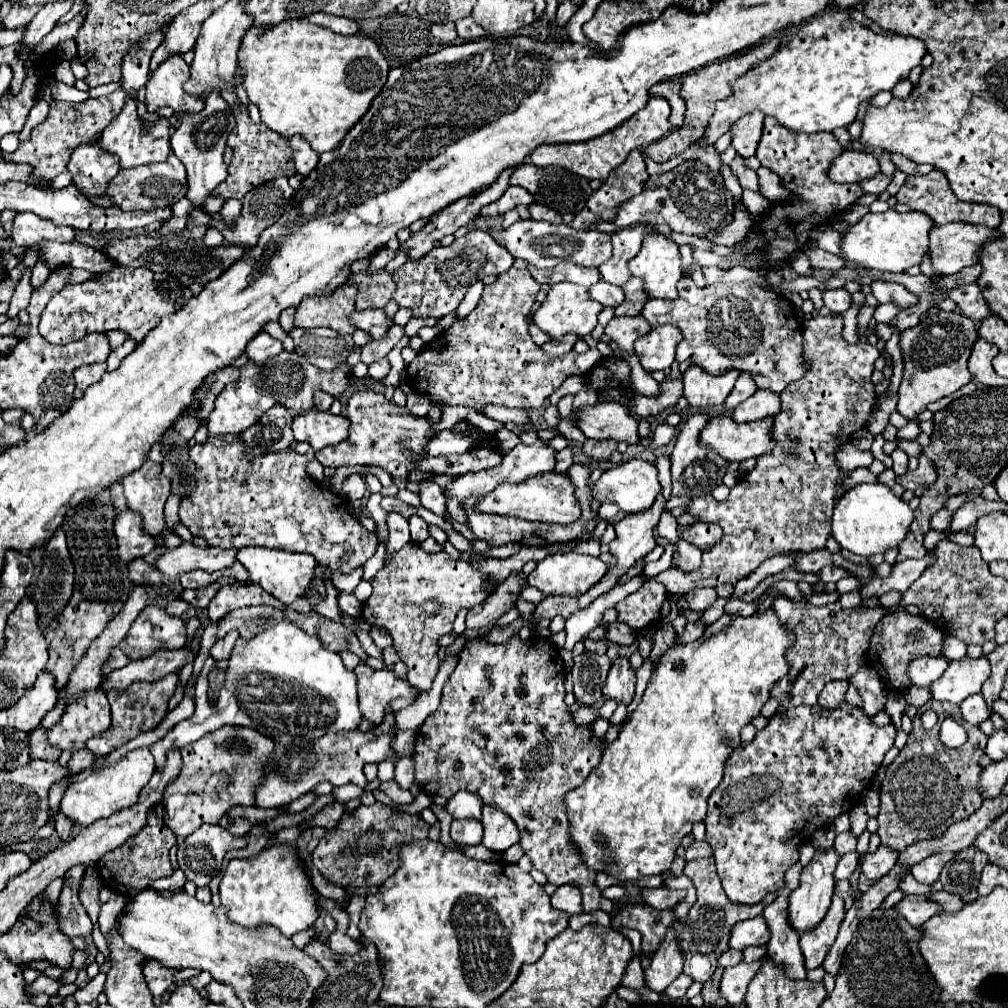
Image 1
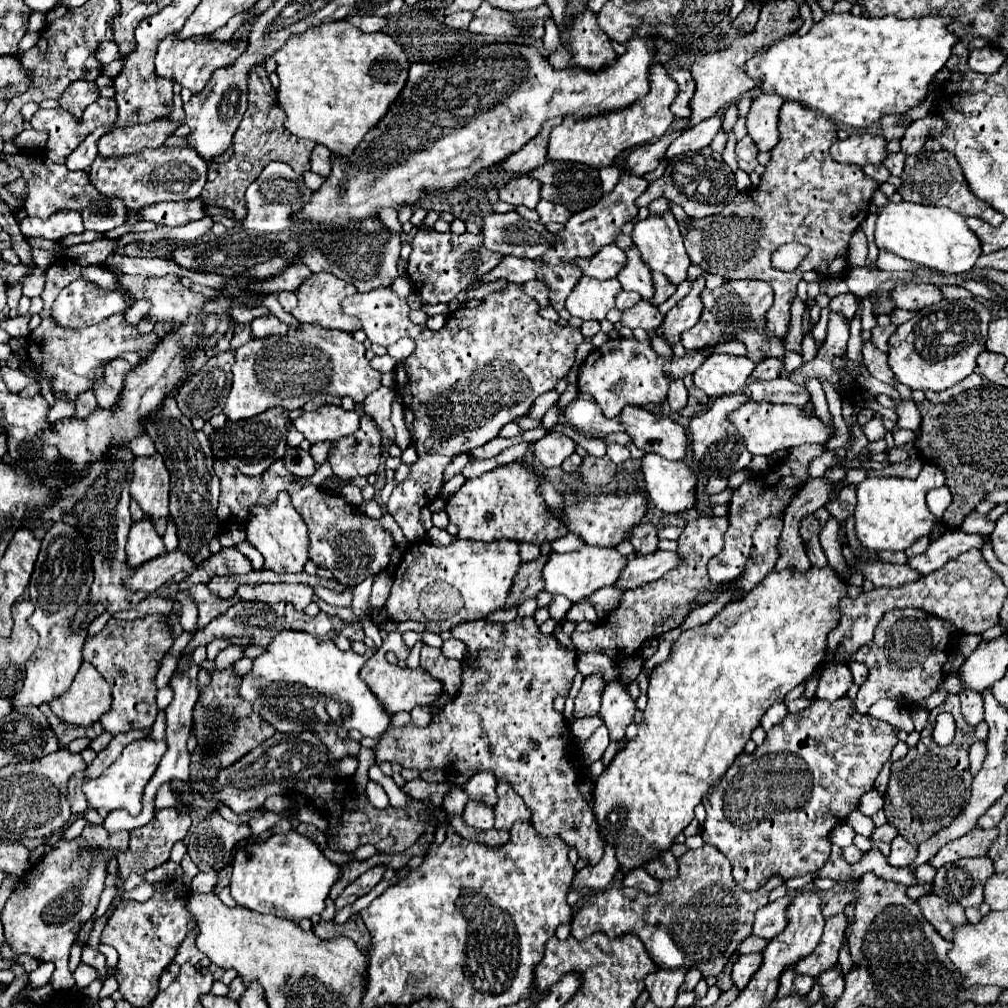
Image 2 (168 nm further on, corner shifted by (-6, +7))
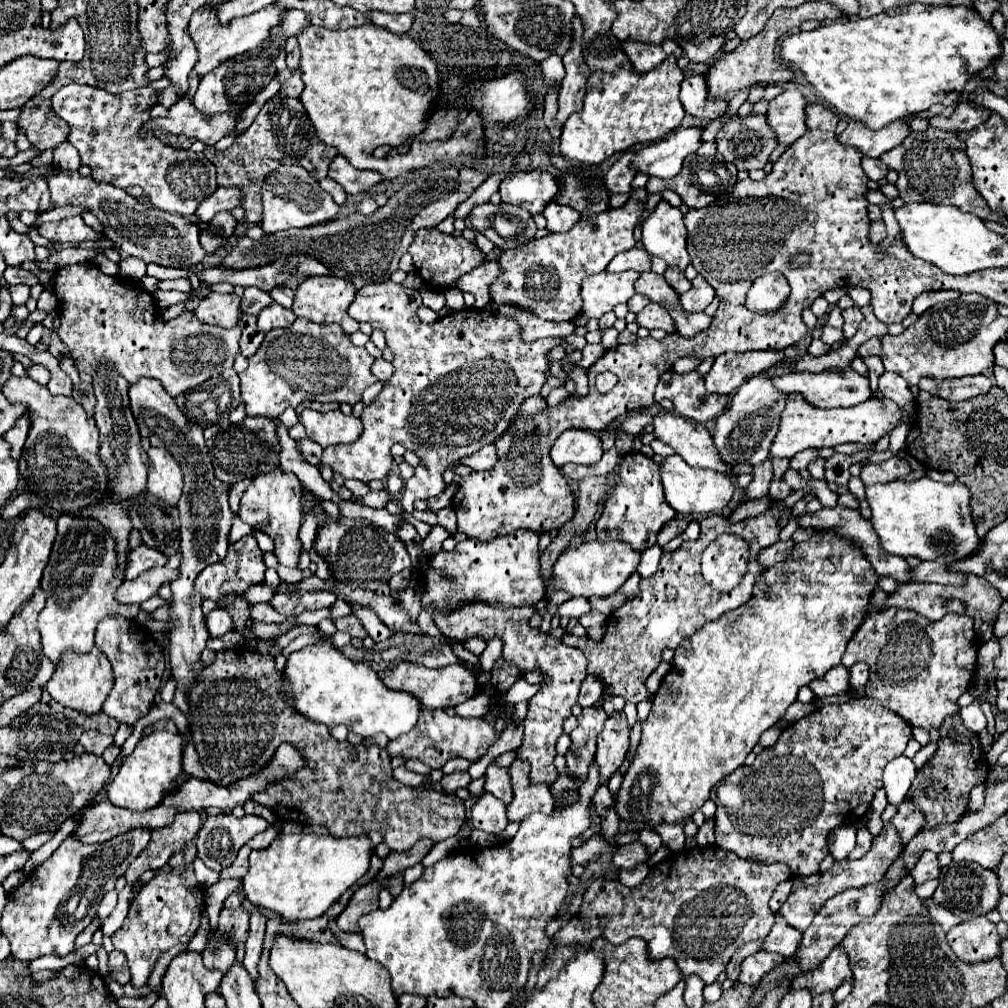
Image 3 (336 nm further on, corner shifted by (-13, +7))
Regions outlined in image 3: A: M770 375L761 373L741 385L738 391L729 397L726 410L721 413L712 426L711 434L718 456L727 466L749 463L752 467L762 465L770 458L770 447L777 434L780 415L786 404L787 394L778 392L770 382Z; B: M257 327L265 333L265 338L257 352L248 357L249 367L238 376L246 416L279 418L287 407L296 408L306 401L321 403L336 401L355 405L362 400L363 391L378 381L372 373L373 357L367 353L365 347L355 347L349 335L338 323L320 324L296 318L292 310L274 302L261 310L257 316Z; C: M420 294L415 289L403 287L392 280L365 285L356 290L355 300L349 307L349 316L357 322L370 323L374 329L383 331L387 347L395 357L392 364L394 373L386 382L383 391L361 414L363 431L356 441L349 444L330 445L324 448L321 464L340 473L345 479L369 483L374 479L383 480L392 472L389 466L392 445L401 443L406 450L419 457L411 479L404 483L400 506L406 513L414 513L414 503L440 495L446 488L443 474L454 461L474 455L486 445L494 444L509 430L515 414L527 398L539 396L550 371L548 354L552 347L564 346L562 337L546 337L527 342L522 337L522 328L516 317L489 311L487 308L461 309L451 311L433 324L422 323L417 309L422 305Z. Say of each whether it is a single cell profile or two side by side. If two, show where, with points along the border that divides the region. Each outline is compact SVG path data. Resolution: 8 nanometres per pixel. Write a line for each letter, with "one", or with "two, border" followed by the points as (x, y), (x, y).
A: one
B: two, border (296, 318), (288, 326), (272, 328), (265, 334)
C: one

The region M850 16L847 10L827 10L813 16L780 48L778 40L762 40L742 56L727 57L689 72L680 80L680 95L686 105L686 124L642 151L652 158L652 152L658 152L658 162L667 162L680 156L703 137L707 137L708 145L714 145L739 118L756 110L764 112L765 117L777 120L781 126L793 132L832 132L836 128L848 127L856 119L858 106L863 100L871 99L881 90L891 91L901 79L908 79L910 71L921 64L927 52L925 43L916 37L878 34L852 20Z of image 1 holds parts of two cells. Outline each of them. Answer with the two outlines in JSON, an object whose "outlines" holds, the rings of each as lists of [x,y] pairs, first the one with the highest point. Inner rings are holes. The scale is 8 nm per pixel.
{"outlines":[[[[830,9],[813,16],[789,42],[781,45],[772,57],[736,79],[731,96],[717,103],[714,116],[705,130],[708,145],[714,145],[739,118],[756,110],[764,112],[765,117],[777,120],[781,126],[793,132],[832,132],[836,128],[848,127],[856,119],[858,106],[863,100],[871,99],[881,90],[891,91],[901,79],[908,79],[910,71],[921,64],[927,52],[925,43],[921,40],[913,36],[888,36],[872,32],[850,16],[849,11],[840,9]]],[[[762,40],[754,47],[751,47],[748,52],[742,56],[727,57],[720,61],[708,63],[708,65],[697,68],[693,72],[689,72],[681,80],[680,95],[686,105],[686,124],[680,126],[678,130],[674,129],[669,135],[665,135],[662,139],[653,142],[649,146],[643,148],[643,152],[650,154],[654,158],[652,152],[658,152],[658,162],[667,162],[673,157],[680,156],[687,148],[690,148],[694,143],[698,143],[705,137],[705,130],[708,128],[710,119],[714,116],[716,105],[719,101],[729,98],[733,92],[734,81],[741,78],[745,72],[751,70],[755,65],[772,57],[779,49],[778,40]]]]}

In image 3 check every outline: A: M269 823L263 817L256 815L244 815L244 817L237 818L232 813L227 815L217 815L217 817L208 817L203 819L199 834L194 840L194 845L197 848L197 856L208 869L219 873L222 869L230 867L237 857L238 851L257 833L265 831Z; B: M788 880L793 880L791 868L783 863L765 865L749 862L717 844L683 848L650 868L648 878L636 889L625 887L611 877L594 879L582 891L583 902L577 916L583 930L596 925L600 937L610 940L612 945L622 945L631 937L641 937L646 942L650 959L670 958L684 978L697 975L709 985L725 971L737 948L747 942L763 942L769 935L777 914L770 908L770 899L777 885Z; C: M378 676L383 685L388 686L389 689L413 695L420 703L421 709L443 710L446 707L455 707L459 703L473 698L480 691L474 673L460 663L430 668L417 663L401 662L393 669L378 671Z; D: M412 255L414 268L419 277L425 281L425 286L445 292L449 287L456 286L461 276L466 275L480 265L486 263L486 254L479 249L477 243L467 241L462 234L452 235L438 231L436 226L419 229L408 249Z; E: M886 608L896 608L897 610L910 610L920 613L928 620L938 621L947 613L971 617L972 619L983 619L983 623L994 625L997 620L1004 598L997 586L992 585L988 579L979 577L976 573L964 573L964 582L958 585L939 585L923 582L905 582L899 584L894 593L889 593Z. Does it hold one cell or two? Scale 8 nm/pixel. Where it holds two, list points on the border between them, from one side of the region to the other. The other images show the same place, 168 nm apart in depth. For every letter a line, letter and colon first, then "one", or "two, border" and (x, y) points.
A: one
B: one
C: one
D: one
E: one

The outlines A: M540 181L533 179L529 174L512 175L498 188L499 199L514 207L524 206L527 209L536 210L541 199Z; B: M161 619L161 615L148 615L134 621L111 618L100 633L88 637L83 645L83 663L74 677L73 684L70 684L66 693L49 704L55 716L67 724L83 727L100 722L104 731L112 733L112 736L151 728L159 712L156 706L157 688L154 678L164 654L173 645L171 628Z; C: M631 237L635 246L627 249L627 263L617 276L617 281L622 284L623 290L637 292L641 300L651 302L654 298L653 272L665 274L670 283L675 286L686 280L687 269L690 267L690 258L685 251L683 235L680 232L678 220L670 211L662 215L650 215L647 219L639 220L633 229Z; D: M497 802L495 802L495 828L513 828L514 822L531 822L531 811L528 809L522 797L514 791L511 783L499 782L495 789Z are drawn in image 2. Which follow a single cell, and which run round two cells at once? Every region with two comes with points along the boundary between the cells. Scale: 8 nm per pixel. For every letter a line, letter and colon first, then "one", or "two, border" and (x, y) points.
A: one
B: two, border (83, 661), (86, 660), (96, 669), (111, 692), (111, 705), (99, 721)
C: two, border (635, 246), (643, 262), (653, 271)
D: one

